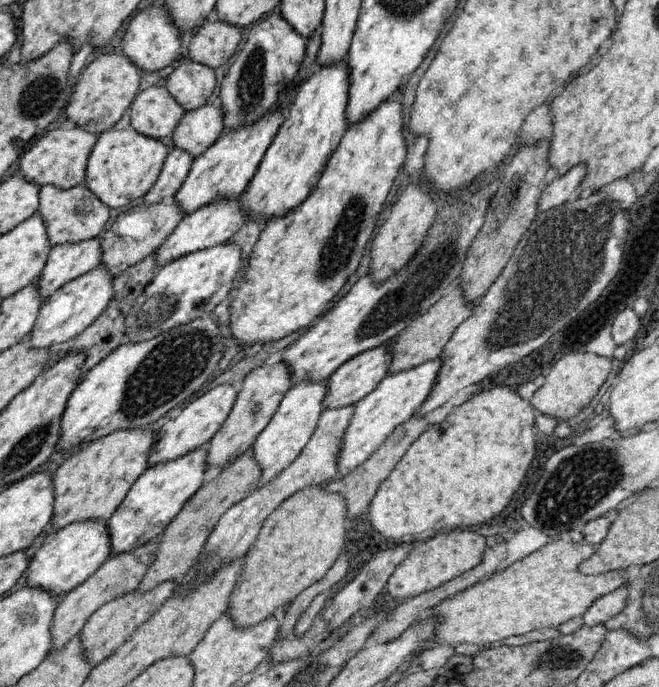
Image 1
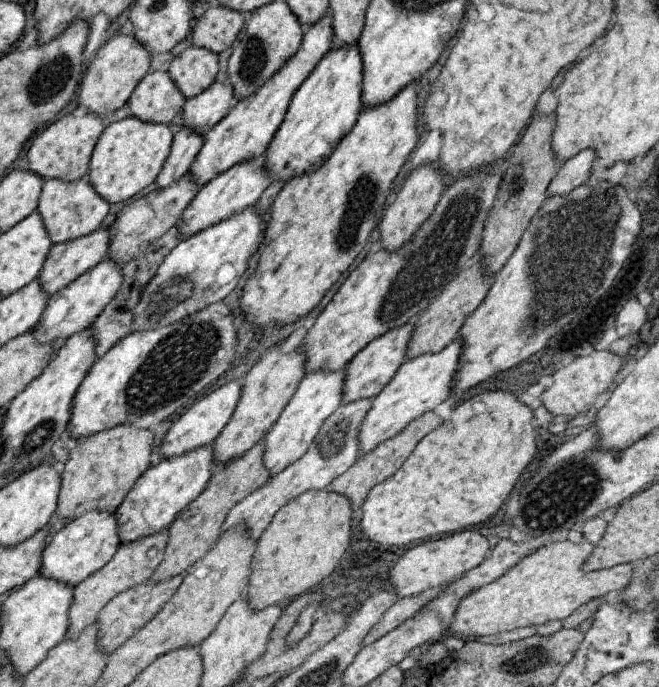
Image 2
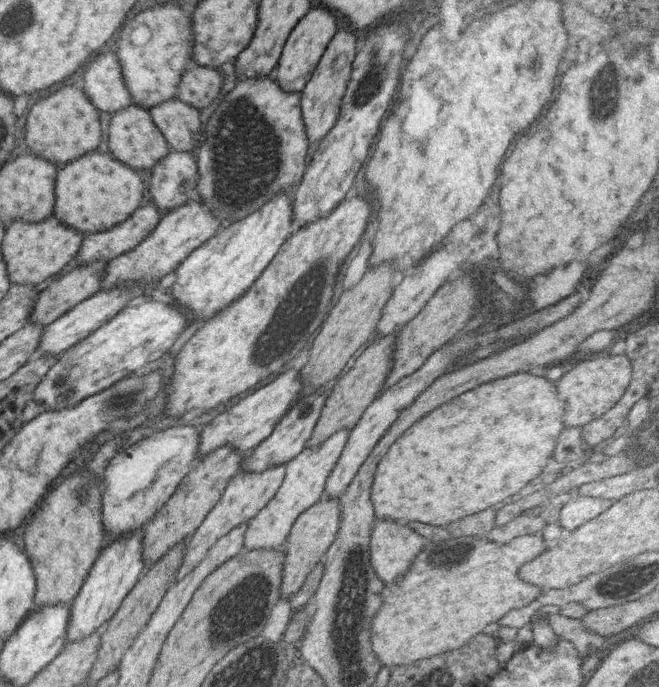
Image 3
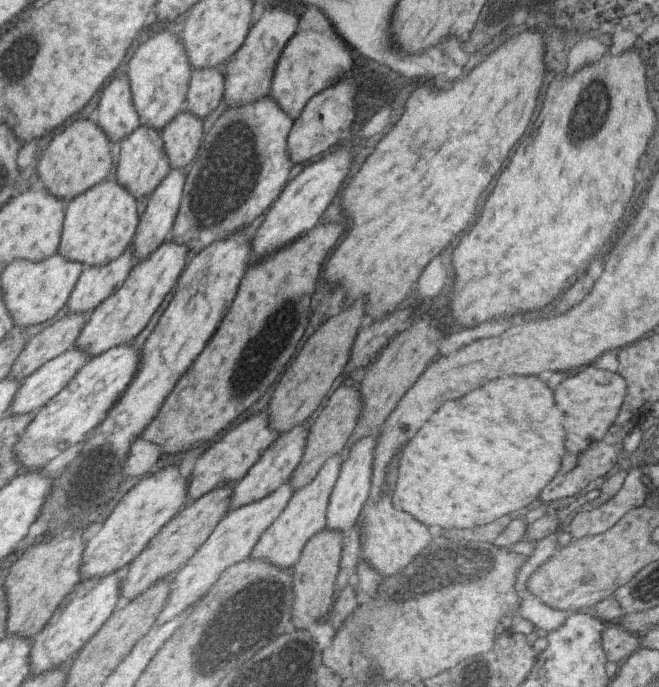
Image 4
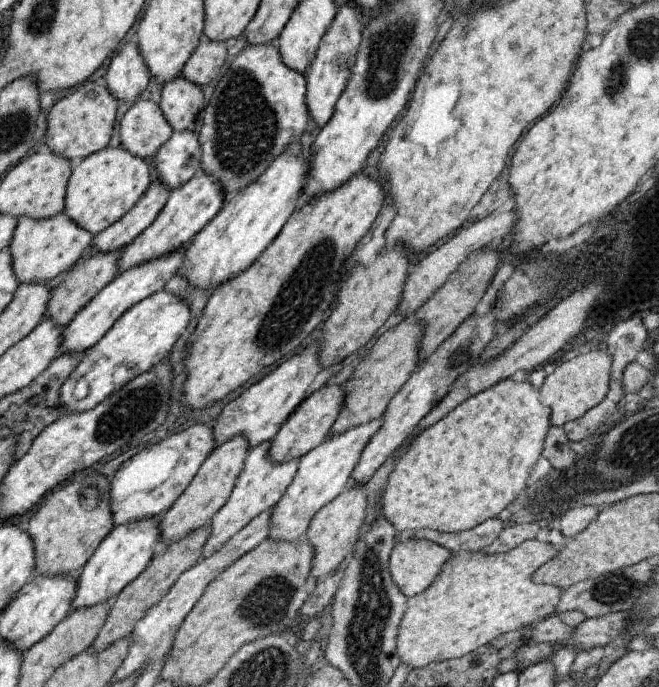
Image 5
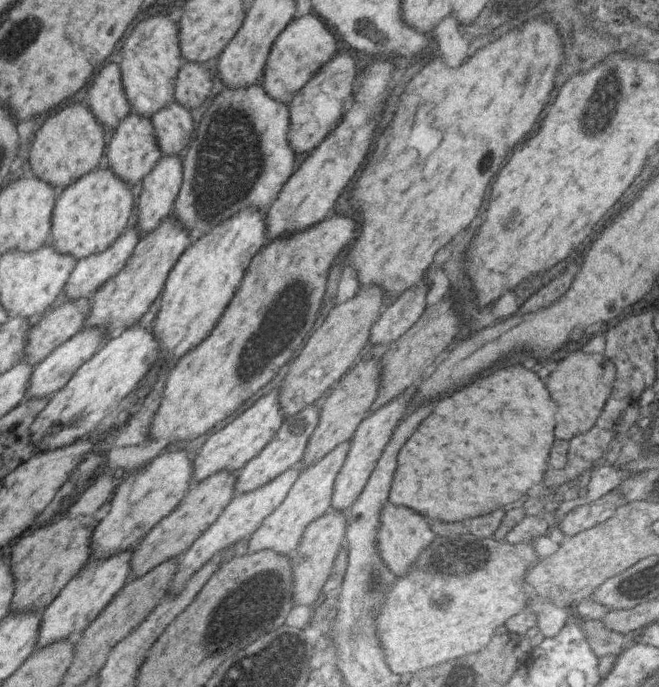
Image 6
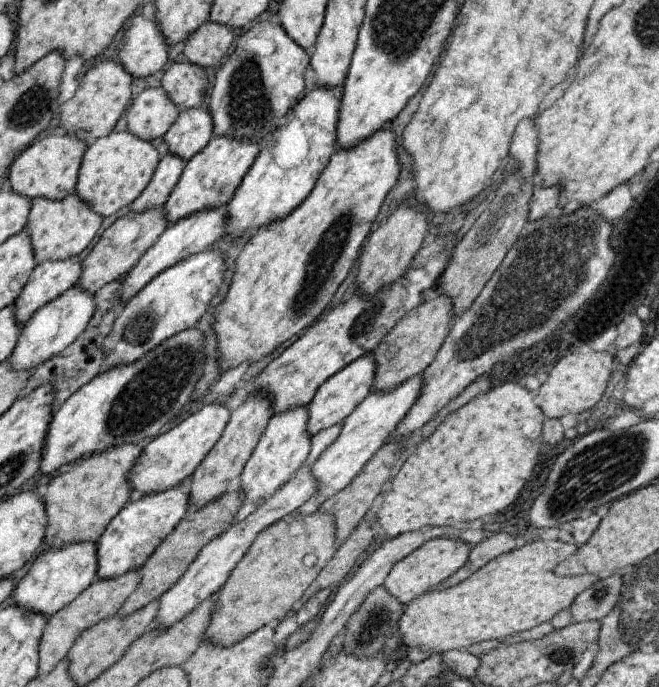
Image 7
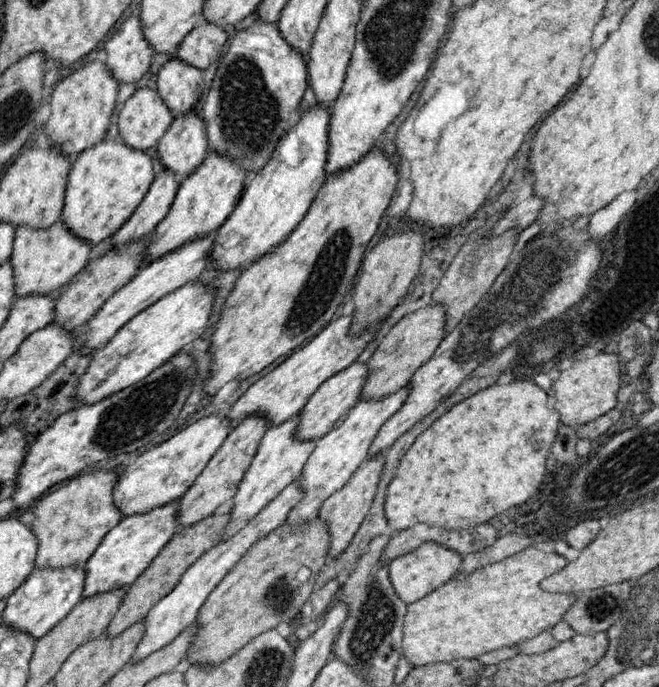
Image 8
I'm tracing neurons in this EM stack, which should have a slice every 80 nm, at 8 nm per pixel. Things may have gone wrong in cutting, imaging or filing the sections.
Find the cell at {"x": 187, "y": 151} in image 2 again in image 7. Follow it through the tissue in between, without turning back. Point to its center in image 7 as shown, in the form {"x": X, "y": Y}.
{"x": 168, "y": 171}

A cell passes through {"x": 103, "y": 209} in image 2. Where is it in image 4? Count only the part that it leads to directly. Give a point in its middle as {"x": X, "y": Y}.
{"x": 34, "y": 293}

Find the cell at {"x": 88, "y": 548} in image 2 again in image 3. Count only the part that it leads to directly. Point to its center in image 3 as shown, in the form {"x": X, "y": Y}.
{"x": 41, "y": 637}

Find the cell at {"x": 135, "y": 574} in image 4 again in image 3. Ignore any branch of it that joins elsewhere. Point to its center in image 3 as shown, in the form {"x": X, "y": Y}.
{"x": 202, "y": 489}

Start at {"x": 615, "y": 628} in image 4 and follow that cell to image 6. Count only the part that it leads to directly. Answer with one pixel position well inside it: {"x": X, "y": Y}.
{"x": 603, "y": 642}

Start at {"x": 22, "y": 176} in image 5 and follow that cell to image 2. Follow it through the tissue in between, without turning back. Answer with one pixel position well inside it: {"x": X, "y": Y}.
{"x": 62, "y": 152}

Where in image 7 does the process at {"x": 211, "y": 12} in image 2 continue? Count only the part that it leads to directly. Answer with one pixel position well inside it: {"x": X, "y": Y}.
{"x": 207, "y": 45}

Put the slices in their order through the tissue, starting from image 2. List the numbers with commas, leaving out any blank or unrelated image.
2, 1, 7, 8, 5, 3, 6, 4

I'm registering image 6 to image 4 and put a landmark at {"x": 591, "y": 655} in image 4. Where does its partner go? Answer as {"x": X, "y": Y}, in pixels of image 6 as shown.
{"x": 588, "y": 651}

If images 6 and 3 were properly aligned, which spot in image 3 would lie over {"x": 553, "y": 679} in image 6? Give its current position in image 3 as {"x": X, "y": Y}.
{"x": 542, "y": 675}

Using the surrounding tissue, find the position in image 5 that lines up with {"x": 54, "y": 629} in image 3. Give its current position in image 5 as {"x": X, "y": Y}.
{"x": 47, "y": 614}

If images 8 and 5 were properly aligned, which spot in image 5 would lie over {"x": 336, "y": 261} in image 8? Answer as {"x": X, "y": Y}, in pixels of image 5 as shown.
{"x": 325, "y": 261}

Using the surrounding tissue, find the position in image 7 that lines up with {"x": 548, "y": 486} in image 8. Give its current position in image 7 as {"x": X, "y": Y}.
{"x": 540, "y": 480}

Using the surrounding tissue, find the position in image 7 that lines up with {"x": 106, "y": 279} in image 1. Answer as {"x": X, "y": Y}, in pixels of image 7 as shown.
{"x": 100, "y": 284}

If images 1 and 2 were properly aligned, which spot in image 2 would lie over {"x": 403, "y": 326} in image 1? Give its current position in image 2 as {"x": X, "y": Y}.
{"x": 402, "y": 321}

